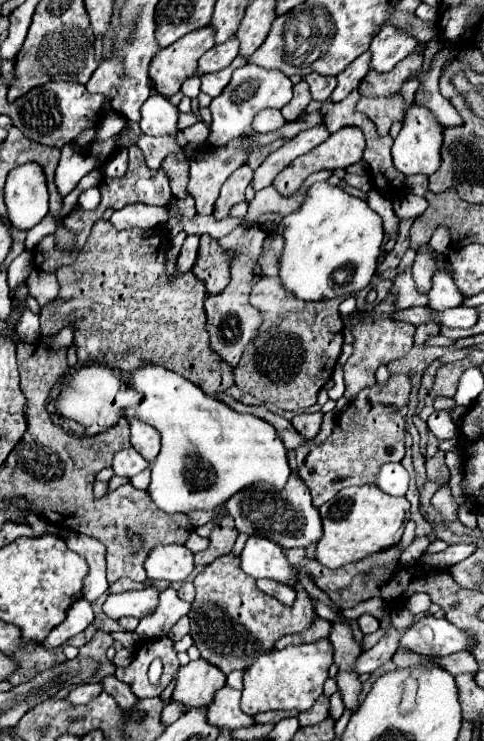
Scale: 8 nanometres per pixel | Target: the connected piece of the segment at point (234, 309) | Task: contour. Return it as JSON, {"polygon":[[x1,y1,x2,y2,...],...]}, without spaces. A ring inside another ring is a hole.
{"polygon":[[239,226,221,238,221,246,225,250,231,252,231,282,225,288,225,292,217,294,217,296,207,296,205,300,205,314,207,314,207,332,209,332,209,348,213,352,219,354,219,358,235,368,243,348,247,346,247,342,251,340,251,336,255,336,261,320,259,320,259,312,255,312,255,308,251,308,251,304,247,304,249,292,251,292,251,284,255,284,255,278,259,274,259,252,261,252,261,244,263,244,265,234,261,230,245,230,239,234]]}

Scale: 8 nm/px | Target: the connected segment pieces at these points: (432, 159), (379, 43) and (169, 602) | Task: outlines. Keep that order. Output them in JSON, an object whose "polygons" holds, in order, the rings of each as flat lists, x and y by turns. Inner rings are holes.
{"polygons":[[[413,102,403,120,403,128,393,144,395,168,403,172,405,176,411,176,411,174,431,176,439,168,439,146,441,144,443,144,443,128,439,128,439,124,431,120,431,112,427,112,425,108,419,108,419,104]],[[385,24,381,32,371,42,371,64,369,68,383,74,395,68,397,62,401,62,413,48,417,46,417,40,413,36,407,36,405,32,399,32,391,28,391,24]],[[167,588,161,592,159,608,155,610,155,614,141,618,135,632,141,636,141,640,159,640,159,638,167,636,171,626,181,616,185,616,189,612,189,608,191,606,187,602,183,602,173,588]]]}

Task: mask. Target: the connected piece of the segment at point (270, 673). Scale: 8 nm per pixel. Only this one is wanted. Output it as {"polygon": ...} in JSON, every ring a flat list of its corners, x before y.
{"polygon":[[327,638,301,644,287,646,283,650,271,650,259,656,243,676,243,696,241,710,249,716,267,712,267,710,307,710,323,692,323,682,327,680,329,666,333,664,333,646]]}

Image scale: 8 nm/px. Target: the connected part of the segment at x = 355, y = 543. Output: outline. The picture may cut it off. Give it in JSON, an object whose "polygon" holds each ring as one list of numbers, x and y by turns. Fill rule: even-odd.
{"polygon":[[351,486,343,488,333,500,323,504,319,514,323,522,323,536,317,542,315,560,325,568,335,570,395,546,409,520,409,502,403,496,387,496,377,486]]}

